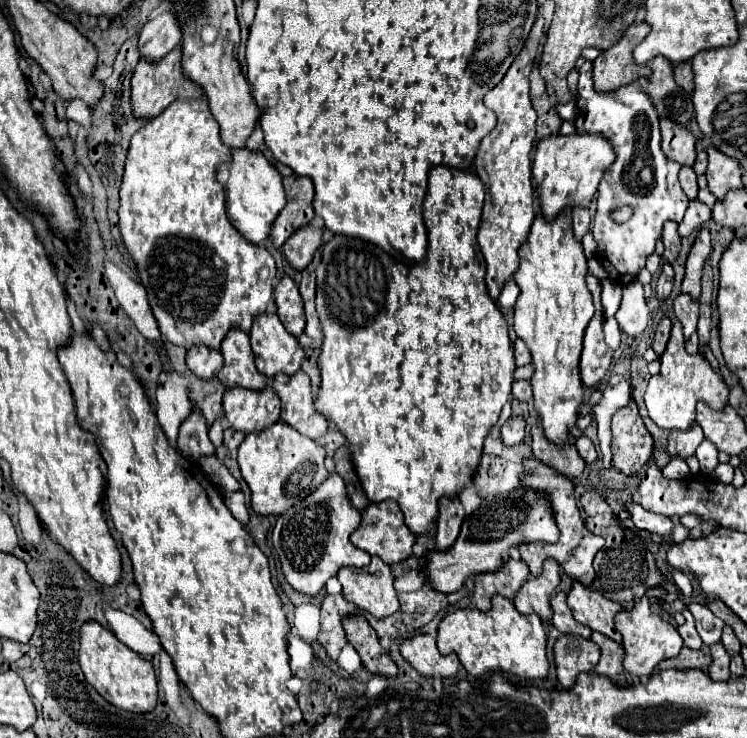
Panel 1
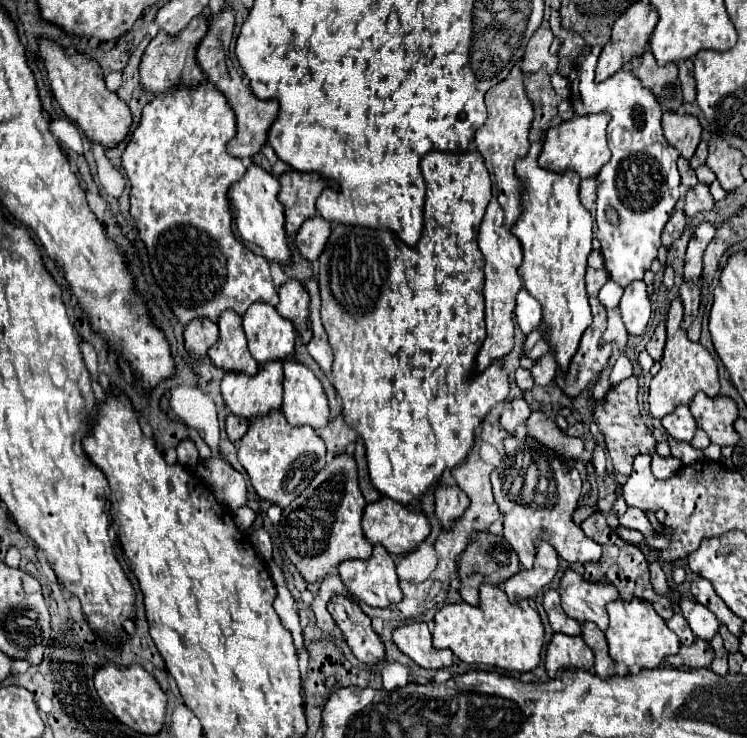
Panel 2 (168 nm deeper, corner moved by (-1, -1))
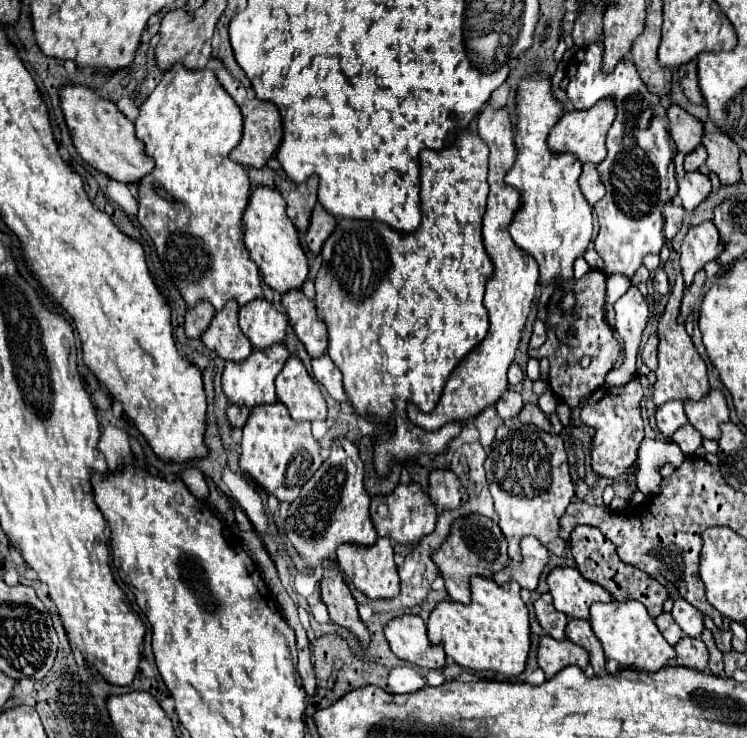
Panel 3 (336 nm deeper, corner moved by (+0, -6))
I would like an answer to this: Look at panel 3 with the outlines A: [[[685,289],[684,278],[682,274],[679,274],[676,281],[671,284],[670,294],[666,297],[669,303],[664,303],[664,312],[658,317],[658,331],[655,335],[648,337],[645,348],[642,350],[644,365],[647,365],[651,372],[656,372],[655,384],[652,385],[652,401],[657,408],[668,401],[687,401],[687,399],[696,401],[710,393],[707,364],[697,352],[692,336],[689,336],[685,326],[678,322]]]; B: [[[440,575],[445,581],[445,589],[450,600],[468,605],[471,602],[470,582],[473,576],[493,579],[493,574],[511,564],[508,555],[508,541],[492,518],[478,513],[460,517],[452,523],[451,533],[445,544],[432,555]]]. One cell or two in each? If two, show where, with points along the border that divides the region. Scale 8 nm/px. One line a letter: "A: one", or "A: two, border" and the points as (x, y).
A: two, border (656, 333), (658, 337), (656, 371)
B: one

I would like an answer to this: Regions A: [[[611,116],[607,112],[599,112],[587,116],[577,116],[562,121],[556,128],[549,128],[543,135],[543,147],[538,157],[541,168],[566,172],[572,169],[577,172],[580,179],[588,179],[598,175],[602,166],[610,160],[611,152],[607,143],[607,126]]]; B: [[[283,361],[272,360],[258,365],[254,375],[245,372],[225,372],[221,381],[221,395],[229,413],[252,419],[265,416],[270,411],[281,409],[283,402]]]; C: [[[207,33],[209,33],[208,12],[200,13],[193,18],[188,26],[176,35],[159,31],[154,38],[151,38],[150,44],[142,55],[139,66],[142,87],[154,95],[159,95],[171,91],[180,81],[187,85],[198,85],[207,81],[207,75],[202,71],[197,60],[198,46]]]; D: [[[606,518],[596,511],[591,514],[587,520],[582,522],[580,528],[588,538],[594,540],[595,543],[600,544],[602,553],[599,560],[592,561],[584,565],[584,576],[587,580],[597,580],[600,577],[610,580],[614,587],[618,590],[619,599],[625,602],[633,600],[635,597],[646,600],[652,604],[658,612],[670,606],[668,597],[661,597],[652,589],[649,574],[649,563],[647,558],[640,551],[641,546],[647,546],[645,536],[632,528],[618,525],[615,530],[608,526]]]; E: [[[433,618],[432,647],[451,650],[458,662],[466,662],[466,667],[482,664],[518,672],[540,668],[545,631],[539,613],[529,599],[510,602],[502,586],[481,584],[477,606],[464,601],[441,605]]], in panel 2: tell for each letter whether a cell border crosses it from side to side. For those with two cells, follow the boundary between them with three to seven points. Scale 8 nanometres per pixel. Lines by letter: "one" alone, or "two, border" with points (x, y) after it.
A: one
B: one
C: one
D: two, border (615, 530), (614, 532), (624, 541), (639, 547)
E: one

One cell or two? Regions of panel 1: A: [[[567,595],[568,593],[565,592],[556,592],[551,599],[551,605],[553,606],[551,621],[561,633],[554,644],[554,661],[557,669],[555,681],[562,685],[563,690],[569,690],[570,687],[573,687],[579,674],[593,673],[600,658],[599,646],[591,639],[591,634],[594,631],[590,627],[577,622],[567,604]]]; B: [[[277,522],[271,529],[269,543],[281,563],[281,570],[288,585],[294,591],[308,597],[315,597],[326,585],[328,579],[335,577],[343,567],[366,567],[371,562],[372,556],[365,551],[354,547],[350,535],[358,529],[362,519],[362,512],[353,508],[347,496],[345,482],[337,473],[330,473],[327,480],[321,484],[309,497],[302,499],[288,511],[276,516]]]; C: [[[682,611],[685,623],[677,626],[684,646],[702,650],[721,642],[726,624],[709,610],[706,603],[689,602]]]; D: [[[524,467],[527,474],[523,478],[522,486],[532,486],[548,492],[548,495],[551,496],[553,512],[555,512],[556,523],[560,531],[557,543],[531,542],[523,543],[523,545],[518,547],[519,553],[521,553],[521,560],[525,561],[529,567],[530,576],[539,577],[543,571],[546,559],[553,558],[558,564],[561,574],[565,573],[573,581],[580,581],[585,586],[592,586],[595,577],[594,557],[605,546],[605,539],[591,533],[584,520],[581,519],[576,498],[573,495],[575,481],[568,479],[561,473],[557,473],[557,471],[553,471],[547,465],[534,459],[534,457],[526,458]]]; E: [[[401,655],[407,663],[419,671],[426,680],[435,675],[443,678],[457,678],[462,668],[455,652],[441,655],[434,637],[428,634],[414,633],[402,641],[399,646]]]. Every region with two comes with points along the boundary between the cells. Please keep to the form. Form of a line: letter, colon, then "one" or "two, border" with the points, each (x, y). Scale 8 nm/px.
A: two, border (561, 634), (580, 634), (590, 639)
B: one
C: two, border (688, 606), (687, 608), (692, 614), (697, 633), (705, 647)
D: one
E: one

